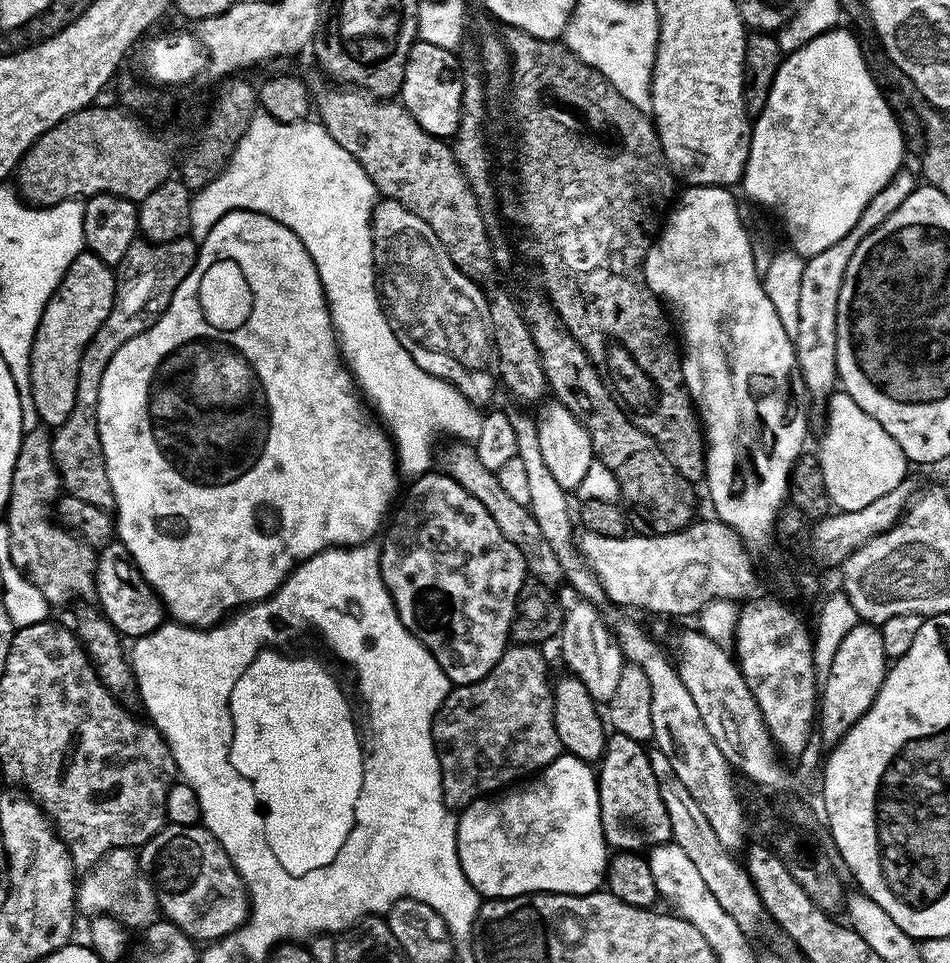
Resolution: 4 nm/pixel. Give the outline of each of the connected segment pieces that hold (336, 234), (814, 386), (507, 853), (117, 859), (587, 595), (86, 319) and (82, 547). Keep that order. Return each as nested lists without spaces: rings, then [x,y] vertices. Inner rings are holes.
[[[260,110],[253,116],[250,126],[246,126],[246,134],[242,134],[222,174],[218,174],[218,178],[214,178],[210,186],[199,189],[193,195],[190,236],[197,242],[204,240],[206,234],[210,234],[214,222],[236,208],[266,214],[298,234],[302,246],[306,246],[318,270],[344,363],[348,365],[348,371],[352,373],[359,391],[369,401],[372,399],[377,404],[375,415],[395,447],[399,471],[405,477],[415,478],[433,471],[432,447],[439,436],[448,435],[452,436],[448,438],[455,438],[460,442],[474,442],[482,431],[485,413],[468,401],[453,384],[421,372],[402,342],[398,342],[378,291],[376,261],[372,259],[372,211],[376,209],[377,203],[378,193],[366,170],[362,170],[360,163],[330,138],[323,124],[283,124]]]
[[[901,170],[898,174],[894,174],[894,178],[890,178],[890,182],[886,182],[886,186],[882,186],[882,190],[878,190],[878,194],[870,198],[870,202],[866,202],[866,210],[858,214],[858,222],[854,222],[850,234],[838,238],[834,246],[826,246],[822,254],[814,254],[805,259],[798,302],[798,334],[794,337],[794,343],[796,366],[800,377],[804,379],[804,387],[809,397],[827,398],[832,395],[838,384],[836,311],[838,294],[842,290],[842,278],[846,278],[846,266],[850,266],[850,257],[854,254],[858,242],[862,242],[862,238],[866,238],[870,230],[878,230],[878,226],[882,226],[882,222],[886,222],[886,218],[890,218],[890,214],[894,214],[894,210],[898,210],[898,206],[902,206],[906,198],[910,198],[910,194],[918,186],[917,177],[913,176],[908,173],[908,170]]]
[[[561,754],[558,758],[554,758],[554,762],[550,762],[531,778],[525,779],[519,786],[513,787],[508,791],[505,791],[503,795],[496,794],[491,798],[475,800],[474,803],[468,805],[467,808],[459,813],[456,822],[458,862],[462,866],[466,878],[475,886],[476,891],[480,893],[481,897],[503,898],[505,896],[524,896],[528,892],[565,892],[566,894],[581,896],[582,894],[590,894],[597,891],[606,880],[610,849],[604,843],[604,824],[600,821],[600,785],[593,765],[589,761],[577,756]]]
[[[112,848],[100,863],[79,881],[76,906],[88,918],[112,917],[125,929],[143,930],[158,919],[158,905],[153,881],[138,867],[138,856],[130,848]]]
[[[515,406],[507,409],[510,418],[510,426],[514,430],[516,439],[516,455],[522,458],[522,467],[526,470],[528,484],[530,485],[530,511],[538,522],[538,530],[546,534],[546,542],[554,546],[554,554],[558,554],[558,562],[564,571],[564,580],[572,583],[572,588],[576,592],[581,592],[583,599],[588,602],[600,602],[605,599],[604,589],[601,588],[596,576],[591,568],[584,562],[577,545],[572,544],[568,539],[572,536],[572,524],[574,528],[574,512],[568,509],[569,493],[562,486],[558,486],[554,474],[550,474],[550,469],[546,467],[546,462],[542,458],[542,446],[538,446],[538,430],[536,420],[531,411],[523,407]],[[524,411],[524,412],[523,412]]]
[[[85,250],[77,254],[42,310],[30,350],[30,403],[41,425],[55,430],[70,418],[78,394],[78,362],[82,362],[82,350],[98,334],[98,326],[106,322],[115,297],[115,271],[92,252]]]
[[[37,426],[25,432],[20,439],[6,509],[6,523],[10,534],[8,559],[26,573],[34,586],[38,586],[49,605],[56,606],[70,603],[72,592],[76,596],[93,595],[97,553],[52,516],[48,517],[48,503],[52,504],[62,496],[60,475],[52,457],[52,437],[53,433],[47,427]]]

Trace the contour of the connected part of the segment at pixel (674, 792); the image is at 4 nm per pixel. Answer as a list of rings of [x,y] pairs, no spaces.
[[[659,750],[649,751],[648,757],[654,770],[654,778],[658,782],[658,794],[662,794],[662,802],[666,802],[666,814],[670,814],[672,840],[682,846],[682,850],[686,850],[686,855],[690,862],[694,862],[702,882],[706,882],[710,894],[714,894],[718,906],[722,906],[722,910],[726,910],[726,914],[730,914],[730,918],[738,922],[743,932],[755,934],[760,923],[766,920],[766,913],[741,861],[726,846],[722,846],[722,842],[718,842],[718,834],[714,834],[710,822],[706,822],[698,802],[694,802],[690,790],[686,790],[686,785],[679,780],[674,766],[670,766],[670,758],[666,758],[666,754]]]

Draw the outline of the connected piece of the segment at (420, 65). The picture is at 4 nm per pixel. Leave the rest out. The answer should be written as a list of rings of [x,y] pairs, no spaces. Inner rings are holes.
[[[417,39],[410,46],[400,87],[399,99],[404,108],[427,133],[443,140],[455,135],[463,112],[465,79],[460,76],[460,64],[456,61],[456,55],[451,48],[433,46],[431,42]]]

